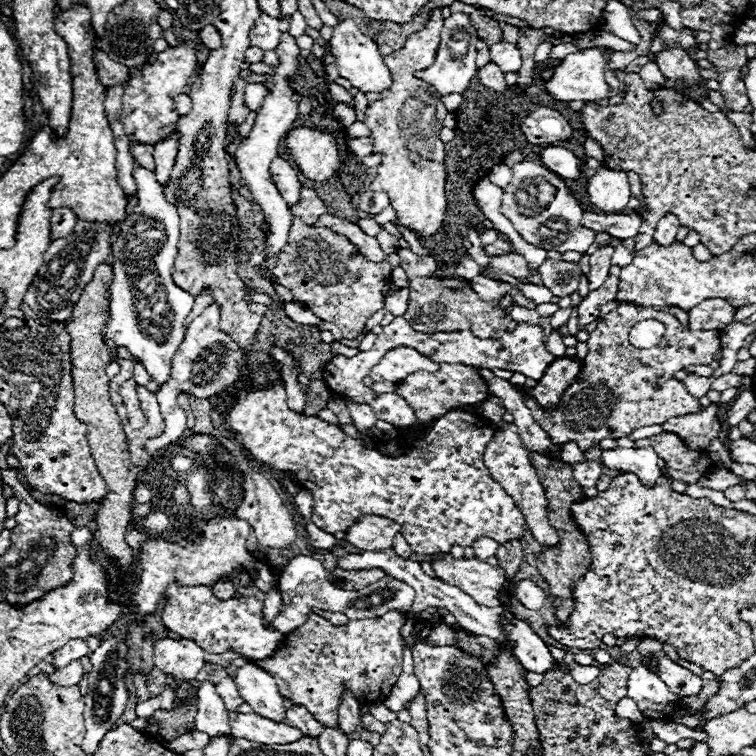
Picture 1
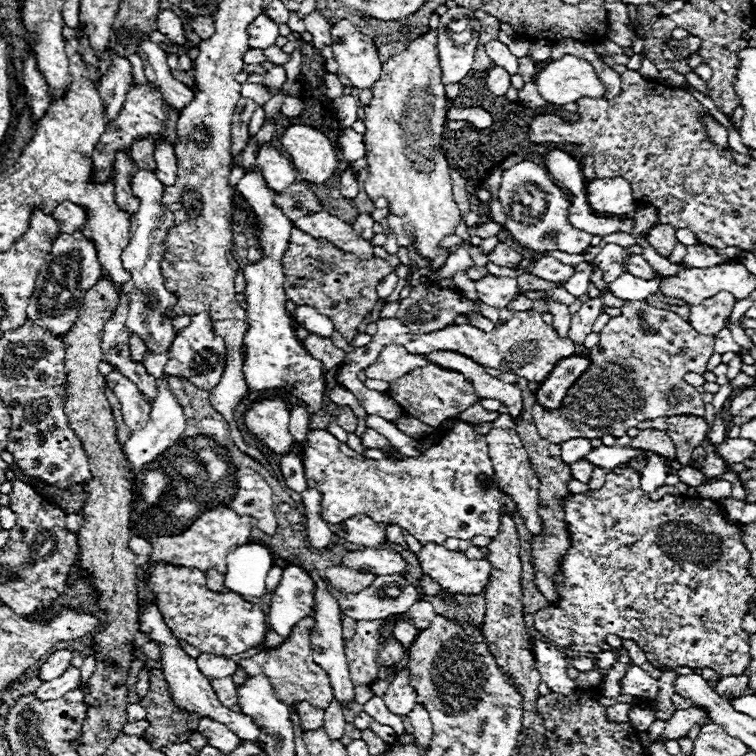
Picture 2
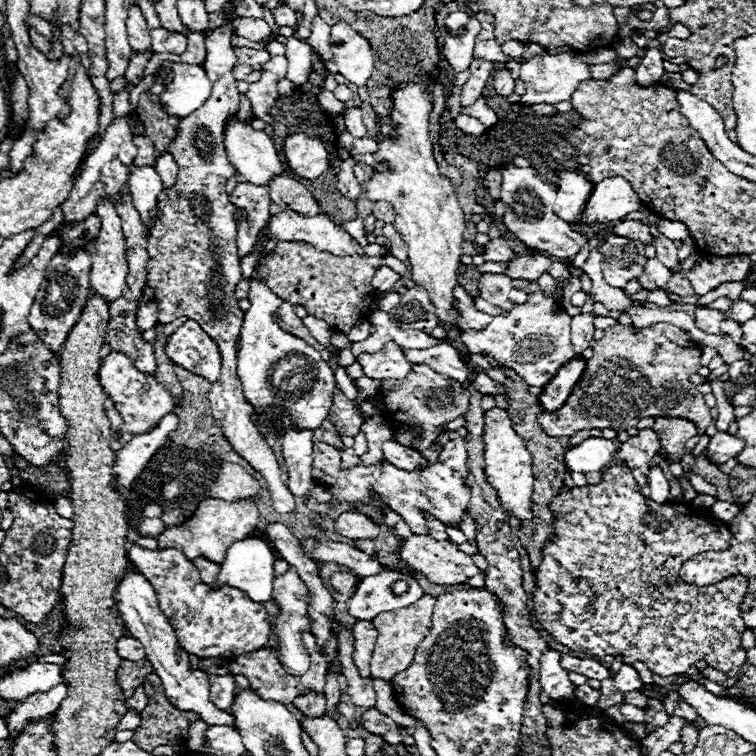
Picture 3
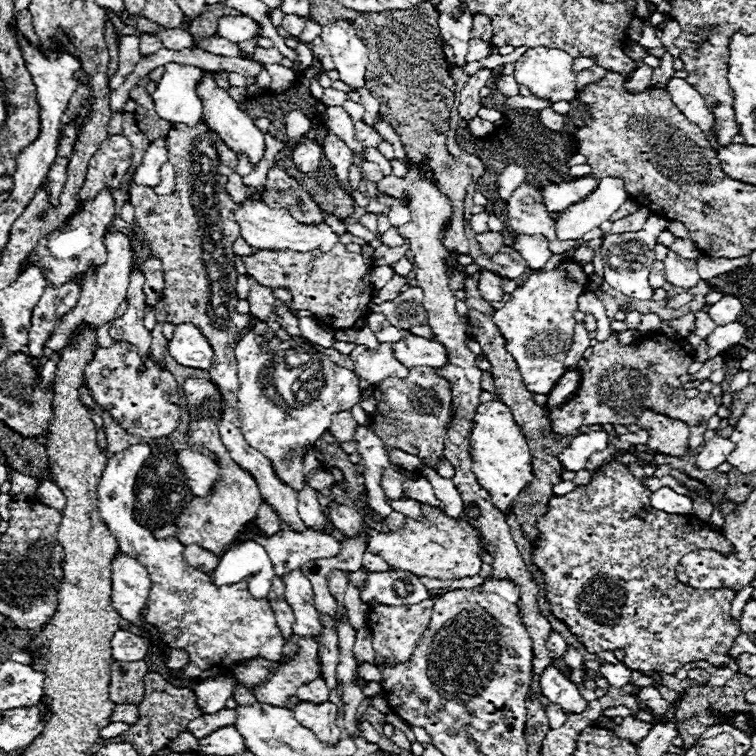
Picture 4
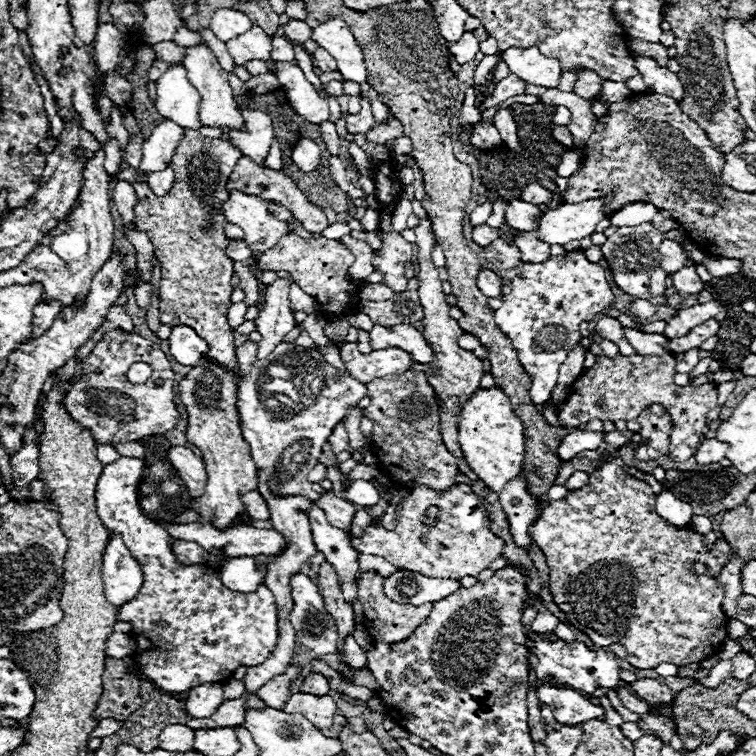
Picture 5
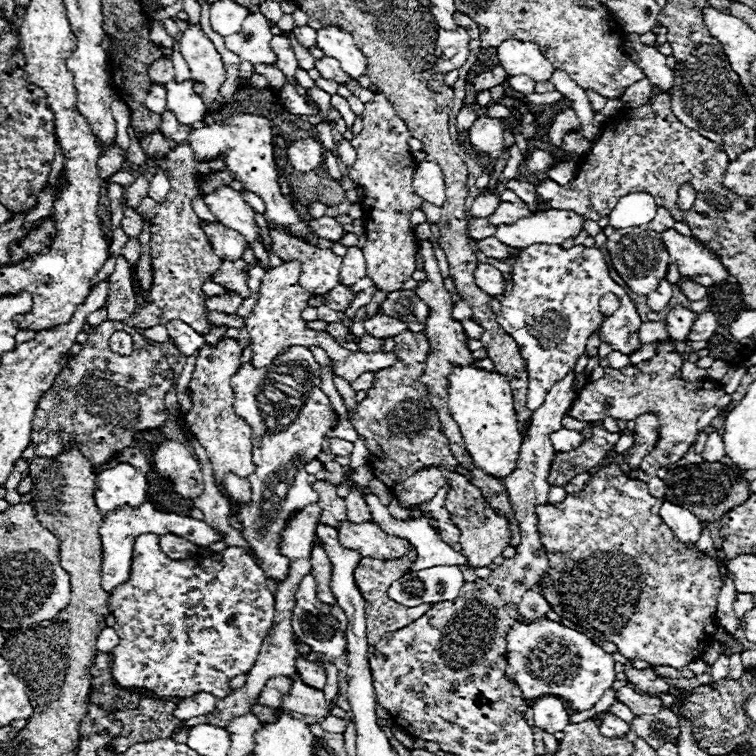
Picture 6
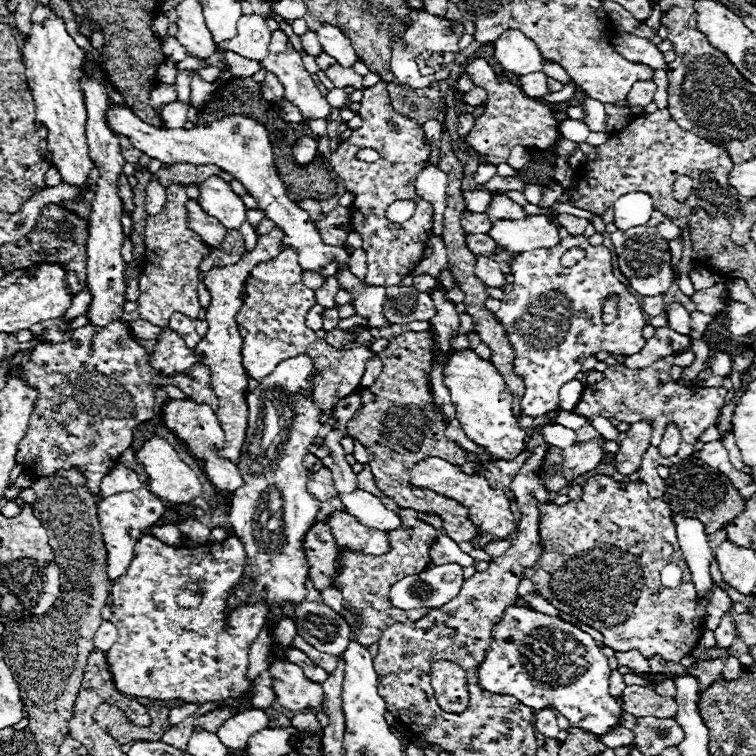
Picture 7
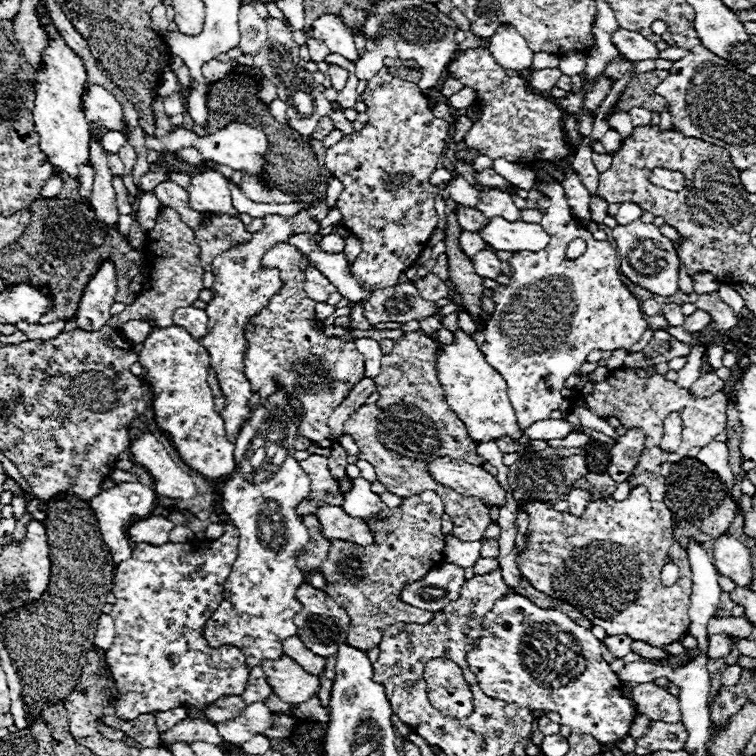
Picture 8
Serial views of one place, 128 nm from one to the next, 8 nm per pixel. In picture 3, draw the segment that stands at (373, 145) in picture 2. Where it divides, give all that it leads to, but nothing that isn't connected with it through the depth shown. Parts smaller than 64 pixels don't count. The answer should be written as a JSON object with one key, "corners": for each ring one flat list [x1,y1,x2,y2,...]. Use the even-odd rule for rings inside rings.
{"corners":[[410,84,392,92,392,122,400,124,400,140,392,142,390,138,384,138,374,158,376,162,380,162,382,158,388,160,394,172,386,176,382,174,382,170,378,170,378,174,374,174,366,184,366,198,386,200,396,208,398,216,394,220,394,228,410,250,412,280,428,290,430,302,436,306,438,322,444,324,448,344,454,346,470,362,470,352,464,350,466,346,462,346,462,342,458,342,458,306,452,294,458,286,458,264,462,256,462,232,466,230,466,220,456,200,454,186,444,176,440,176,438,164,434,160,434,150,428,136,428,116,432,102,424,96,424,90,426,86]]}

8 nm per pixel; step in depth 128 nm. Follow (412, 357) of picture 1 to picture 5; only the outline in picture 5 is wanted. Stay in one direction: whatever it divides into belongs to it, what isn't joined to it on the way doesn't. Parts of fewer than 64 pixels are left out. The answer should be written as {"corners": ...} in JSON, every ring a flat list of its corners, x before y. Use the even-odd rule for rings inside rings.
{"corners":[[356,342,342,344,340,356,346,366,346,372,364,384,388,374,404,374,412,364,410,354,406,354,404,350,384,348,372,350,370,354,360,354]]}

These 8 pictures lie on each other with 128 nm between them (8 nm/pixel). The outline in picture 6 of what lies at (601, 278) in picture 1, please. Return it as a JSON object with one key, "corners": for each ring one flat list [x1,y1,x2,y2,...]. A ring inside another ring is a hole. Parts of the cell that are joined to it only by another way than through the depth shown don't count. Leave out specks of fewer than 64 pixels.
{"corners":[[646,224,616,230,612,236,608,236,606,250,610,252,610,260,612,260,612,266,616,268,616,272,624,278,628,288,638,296,648,296,650,292,654,292,658,288,660,280,666,278,670,254,664,246,660,234,650,230]]}

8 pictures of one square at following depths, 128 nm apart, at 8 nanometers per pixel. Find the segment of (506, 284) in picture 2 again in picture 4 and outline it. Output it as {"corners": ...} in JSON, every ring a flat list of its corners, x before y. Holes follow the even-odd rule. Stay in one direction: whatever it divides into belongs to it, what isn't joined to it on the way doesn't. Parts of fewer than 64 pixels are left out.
{"corners":[[482,270,480,272,480,280,478,280,478,290,480,290,480,294,482,294,484,300,488,300,488,302,492,302,492,300,500,302,502,296,504,296,502,278,496,276,496,274,492,274,492,272]]}

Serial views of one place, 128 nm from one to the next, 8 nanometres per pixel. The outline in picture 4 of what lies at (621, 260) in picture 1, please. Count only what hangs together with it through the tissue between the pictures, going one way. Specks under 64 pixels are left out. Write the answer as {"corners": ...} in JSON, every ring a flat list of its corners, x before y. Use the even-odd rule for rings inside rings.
{"corners":[[654,262,652,270,650,270,650,286,656,290,656,288,662,288,666,284,666,278,664,278,664,264,662,262]]}

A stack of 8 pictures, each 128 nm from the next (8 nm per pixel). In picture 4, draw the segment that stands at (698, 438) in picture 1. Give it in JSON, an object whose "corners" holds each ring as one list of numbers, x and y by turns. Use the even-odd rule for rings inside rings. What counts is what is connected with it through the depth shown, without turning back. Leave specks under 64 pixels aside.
{"corners":[[648,408,638,418,638,426,650,426,648,428,650,440,646,442,646,448,650,452,678,456,678,458,684,456,688,448,688,436,690,436,690,430,684,422,668,418]]}

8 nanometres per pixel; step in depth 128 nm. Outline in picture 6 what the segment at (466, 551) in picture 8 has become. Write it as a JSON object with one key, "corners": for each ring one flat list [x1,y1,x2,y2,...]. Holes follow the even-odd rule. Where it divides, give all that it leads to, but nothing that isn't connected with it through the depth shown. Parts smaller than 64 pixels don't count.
{"corners":[[366,494,364,500,370,506,370,518,374,524,382,526,382,530,386,530,388,534,406,538,410,544,414,544,418,556,410,567,411,571,440,565,466,566,466,558,450,544,446,544,426,518,396,520,388,514,388,508,374,494]]}

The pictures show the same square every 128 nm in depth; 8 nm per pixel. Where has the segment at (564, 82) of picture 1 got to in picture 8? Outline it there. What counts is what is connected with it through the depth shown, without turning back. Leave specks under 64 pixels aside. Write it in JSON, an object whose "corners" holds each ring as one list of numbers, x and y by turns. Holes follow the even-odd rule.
{"corners":[[502,24,488,44,490,54,504,70,524,70,532,64,532,50,528,48,524,36,510,24]]}

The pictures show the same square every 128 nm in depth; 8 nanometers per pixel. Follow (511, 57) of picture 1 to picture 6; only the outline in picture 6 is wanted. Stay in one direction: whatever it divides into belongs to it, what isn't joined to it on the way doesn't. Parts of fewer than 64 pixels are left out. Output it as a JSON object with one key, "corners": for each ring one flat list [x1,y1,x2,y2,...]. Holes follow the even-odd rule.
{"corners":[[456,26,454,30,442,30,438,28,438,38,434,46,434,56,438,58,436,62,428,64,428,70,436,70,440,74,446,74,450,70,460,68,466,58,468,58,468,30,462,26]]}

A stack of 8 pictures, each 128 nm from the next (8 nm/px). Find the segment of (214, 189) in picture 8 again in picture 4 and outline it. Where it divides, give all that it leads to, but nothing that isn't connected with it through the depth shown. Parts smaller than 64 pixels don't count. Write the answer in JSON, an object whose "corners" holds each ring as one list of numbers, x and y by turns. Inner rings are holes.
{"corners":[[244,200,240,204,238,210,234,210,236,222,240,226,240,234,242,238,260,250,296,250,296,252,308,252,314,248,320,250,330,250,336,242,338,242,338,234,330,230,330,226,326,222,318,224,318,226,302,226,300,222,296,222,292,218,292,214,284,208,270,208,264,200]]}

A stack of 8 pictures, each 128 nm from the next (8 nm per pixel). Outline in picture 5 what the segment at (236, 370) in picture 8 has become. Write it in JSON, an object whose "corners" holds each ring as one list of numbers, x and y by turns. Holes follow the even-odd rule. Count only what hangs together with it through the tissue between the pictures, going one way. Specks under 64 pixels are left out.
{"corners":[[202,360,180,380,178,390,188,412,186,438,202,450,208,472,206,492,198,496,190,508,200,512,198,522,212,524,216,528,228,528,238,514,246,512,240,496,258,488,256,466,250,456,250,446,242,438,242,426,236,408,236,376,212,360]]}

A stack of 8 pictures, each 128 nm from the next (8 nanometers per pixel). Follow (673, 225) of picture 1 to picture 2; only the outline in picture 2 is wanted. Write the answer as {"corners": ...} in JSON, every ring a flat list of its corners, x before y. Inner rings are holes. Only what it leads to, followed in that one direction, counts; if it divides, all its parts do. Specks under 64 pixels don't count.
{"corners":[[658,224,656,228,652,228,652,232,646,236,646,242,664,258,668,258,674,250,676,244,676,236,674,236,674,228,670,224]]}

